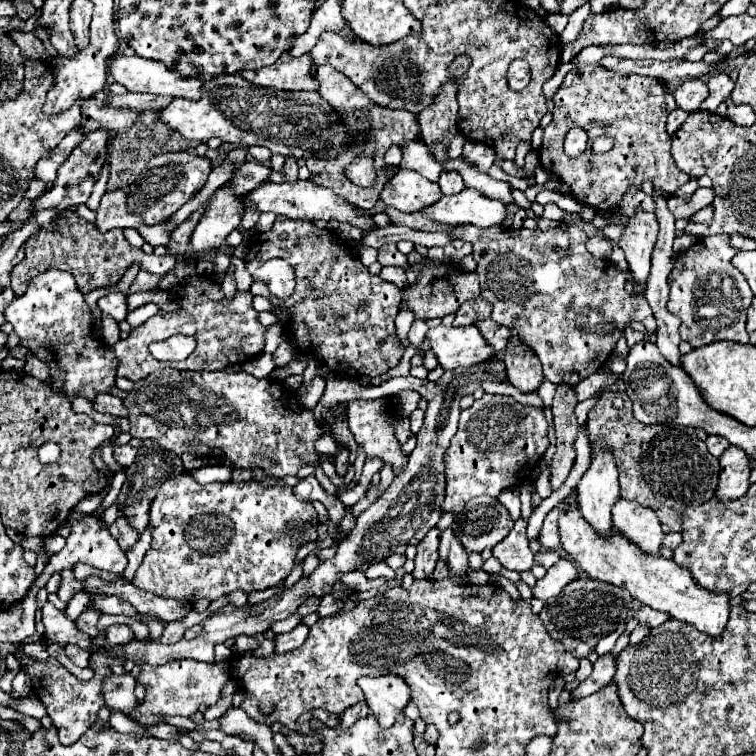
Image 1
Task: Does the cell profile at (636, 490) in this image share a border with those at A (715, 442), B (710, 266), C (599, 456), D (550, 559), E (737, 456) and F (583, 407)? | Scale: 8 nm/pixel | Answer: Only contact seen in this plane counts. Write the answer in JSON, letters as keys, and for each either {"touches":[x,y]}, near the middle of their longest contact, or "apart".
{"A":{"touches":[709,451]},"B":"apart","C":{"touches":[615,464]},"D":"apart","E":{"touches":[718,478]},"F":{"touches":[593,405]}}

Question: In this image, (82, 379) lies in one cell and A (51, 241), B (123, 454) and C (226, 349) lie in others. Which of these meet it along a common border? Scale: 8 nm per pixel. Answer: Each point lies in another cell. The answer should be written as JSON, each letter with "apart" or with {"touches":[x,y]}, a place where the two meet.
{"A":{"touches":[51,269]},"B":"apart","C":{"touches":[117,361]}}

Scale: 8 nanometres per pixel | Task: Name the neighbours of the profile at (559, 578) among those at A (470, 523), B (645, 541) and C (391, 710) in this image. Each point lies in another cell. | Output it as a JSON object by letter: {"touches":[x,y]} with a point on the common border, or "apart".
{"A":"apart","B":"apart","C":"apart"}

